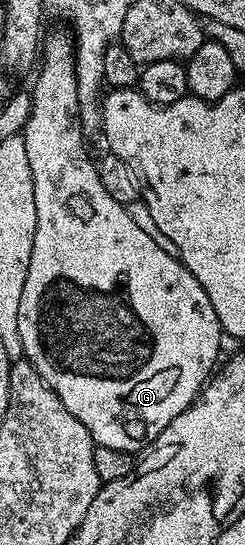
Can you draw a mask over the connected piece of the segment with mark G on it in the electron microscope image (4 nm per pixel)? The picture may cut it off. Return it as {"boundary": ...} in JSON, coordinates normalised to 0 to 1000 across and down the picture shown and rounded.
{"boundary":[[[224,59],[204,66],[208,61],[167,81],[167,123],[155,127],[155,132],[163,130],[159,141],[143,147],[143,163],[122,163],[118,169],[127,178],[127,207],[110,218],[110,229],[94,233],[86,244],[102,261],[102,275],[118,281],[118,312],[135,312],[135,363],[151,371],[151,429],[135,437],[135,466],[118,473],[118,503],[102,503],[102,532],[86,538],[86,569],[69,569],[69,606],[86,613],[94,653],[151,679],[151,686],[167,686],[167,694],[184,694],[184,701],[233,723],[233,730],[249,730],[249,738],[265,738],[265,752],[282,752],[282,760],[298,760],[298,767],[314,767],[314,774],[331,774],[331,782],[347,782],[347,789],[363,789],[363,796],[388,806],[392,817],[445,818],[461,826],[510,826],[514,829],[551,833],[571,826],[596,824],[641,804],[641,796],[657,796],[657,789],[673,789],[673,782],[690,782],[690,774],[706,774],[706,767],[722,767],[722,760],[739,760],[796,739],[796,728],[829,717],[853,692],[882,681],[886,666],[878,668],[878,659],[894,653],[894,617],[902,618],[894,585],[869,569],[869,554],[853,554],[853,539],[837,539],[837,532],[820,528],[820,517],[804,517],[804,510],[788,510],[780,497],[747,486],[747,479],[727,470],[682,466],[624,437],[592,429],[588,422],[576,422],[522,393],[522,376],[478,371],[478,363],[461,363],[457,356],[429,349],[429,341],[416,339],[392,295],[384,292],[371,295],[363,283],[371,279],[359,266],[343,262],[335,235],[322,229],[318,150],[314,136],[306,134],[310,83],[298,79],[294,68],[286,64],[273,68],[257,59]]]}

